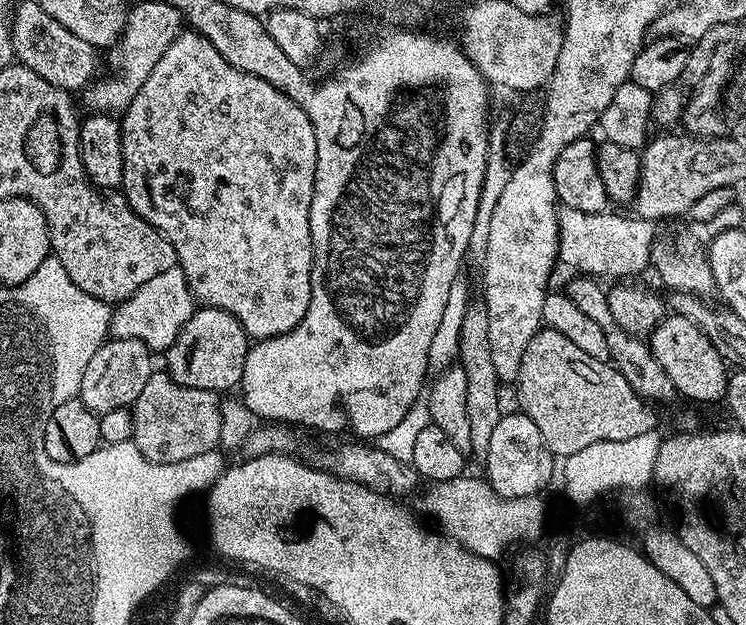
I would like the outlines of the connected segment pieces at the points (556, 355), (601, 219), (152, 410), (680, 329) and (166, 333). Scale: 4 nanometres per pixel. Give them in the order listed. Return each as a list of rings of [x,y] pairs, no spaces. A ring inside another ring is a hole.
[[[544,326],[539,331],[533,333],[524,346],[524,352],[520,355],[516,372],[516,400],[519,411],[526,414],[526,418],[530,418],[530,422],[534,422],[534,426],[538,426],[538,434],[542,434],[542,438],[546,442],[546,446],[552,451],[553,457],[565,458],[585,449],[591,443],[600,442],[602,440],[624,440],[634,438],[646,434],[647,431],[655,429],[656,416],[651,412],[649,401],[643,400],[634,390],[630,390],[630,382],[626,382],[626,378],[622,378],[622,374],[617,368],[612,367],[611,363],[595,360],[590,358],[590,354],[578,350],[578,346],[574,346],[574,342],[570,342],[570,338],[565,338],[563,334],[558,334],[558,330]]]
[[[559,207],[559,261],[576,268],[575,271],[579,273],[596,278],[626,278],[629,277],[626,276],[628,274],[648,270],[651,265],[652,246],[658,232],[655,221],[610,213],[603,211],[587,214],[585,211],[574,210],[573,207]]]
[[[156,370],[153,371],[150,378],[146,378],[146,386],[142,386],[142,394],[138,394],[135,404],[130,408],[132,414],[132,440],[136,448],[142,455],[150,462],[155,464],[173,464],[174,462],[182,462],[189,460],[195,456],[201,456],[207,452],[213,451],[220,444],[220,435],[222,434],[222,400],[219,395],[210,390],[198,390],[194,386],[182,386],[178,382],[174,382],[172,377],[168,375],[167,371]]]
[[[675,314],[665,315],[652,331],[650,347],[658,366],[666,370],[673,389],[679,395],[681,392],[686,399],[697,400],[700,404],[723,401],[730,375],[729,369],[718,350],[714,350],[710,338],[706,338],[706,334],[702,334],[702,330],[694,326],[690,318],[682,318]]]
[[[177,266],[166,270],[166,274],[158,274],[158,278],[150,278],[150,282],[146,282],[146,286],[139,288],[128,300],[115,305],[110,332],[117,340],[134,338],[141,340],[153,353],[163,353],[178,338],[193,311],[194,297],[188,288],[188,280]]]

